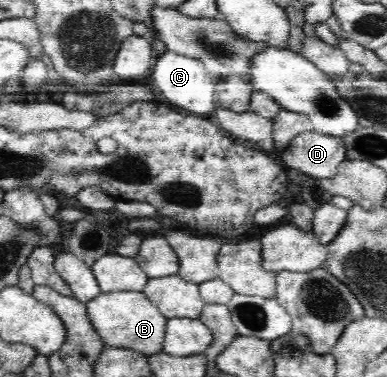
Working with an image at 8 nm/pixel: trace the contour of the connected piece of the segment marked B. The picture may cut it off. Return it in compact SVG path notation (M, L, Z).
M142 291L102 292L93 300L85 302L85 306L87 317L106 345L137 350L148 356L163 351L168 318L161 314Z

